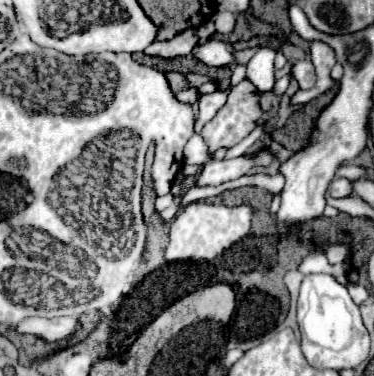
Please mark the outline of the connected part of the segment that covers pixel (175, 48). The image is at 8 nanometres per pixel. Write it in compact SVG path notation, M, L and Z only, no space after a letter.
M187 30L169 42L149 44L143 50L143 54L159 56L159 58L179 58L179 56L187 56L195 44L197 44L197 30Z

